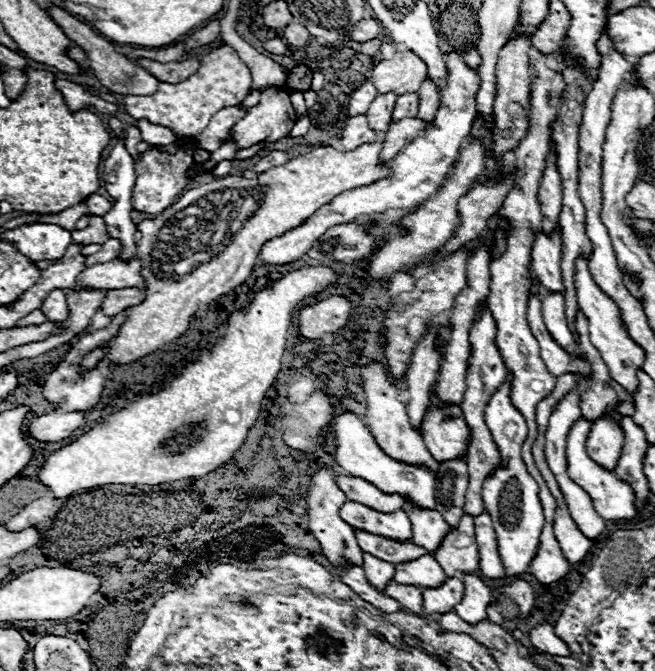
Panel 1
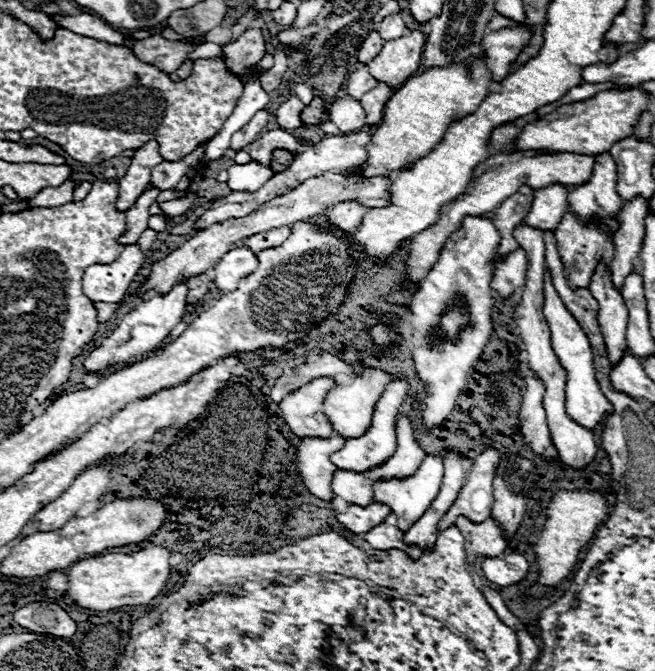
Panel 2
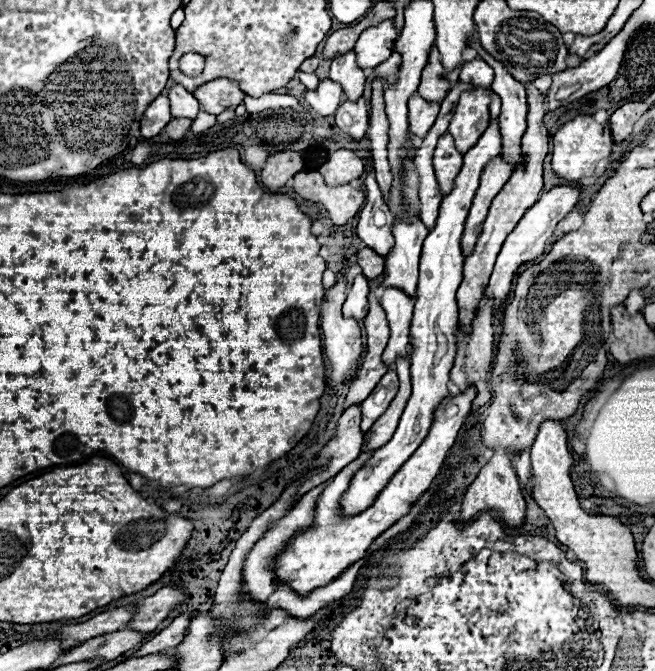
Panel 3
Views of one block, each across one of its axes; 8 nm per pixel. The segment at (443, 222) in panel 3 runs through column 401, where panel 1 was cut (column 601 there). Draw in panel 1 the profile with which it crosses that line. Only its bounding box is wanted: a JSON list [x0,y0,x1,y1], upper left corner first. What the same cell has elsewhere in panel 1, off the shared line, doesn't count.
[586,418,622,472]

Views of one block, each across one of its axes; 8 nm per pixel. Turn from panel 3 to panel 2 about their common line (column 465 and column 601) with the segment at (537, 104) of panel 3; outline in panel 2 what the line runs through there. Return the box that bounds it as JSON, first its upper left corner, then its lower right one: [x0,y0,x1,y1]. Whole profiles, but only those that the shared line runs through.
[590,262,628,364]

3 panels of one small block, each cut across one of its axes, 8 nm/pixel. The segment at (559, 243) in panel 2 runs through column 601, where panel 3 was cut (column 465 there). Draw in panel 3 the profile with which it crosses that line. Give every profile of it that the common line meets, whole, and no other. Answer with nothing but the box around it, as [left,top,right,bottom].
[462,158,512,256]

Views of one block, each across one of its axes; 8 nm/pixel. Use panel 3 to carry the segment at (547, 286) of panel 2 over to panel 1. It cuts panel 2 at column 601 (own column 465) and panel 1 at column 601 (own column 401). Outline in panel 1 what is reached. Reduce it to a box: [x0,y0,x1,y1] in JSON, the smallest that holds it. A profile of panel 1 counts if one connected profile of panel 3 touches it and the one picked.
[566,418,636,520]

